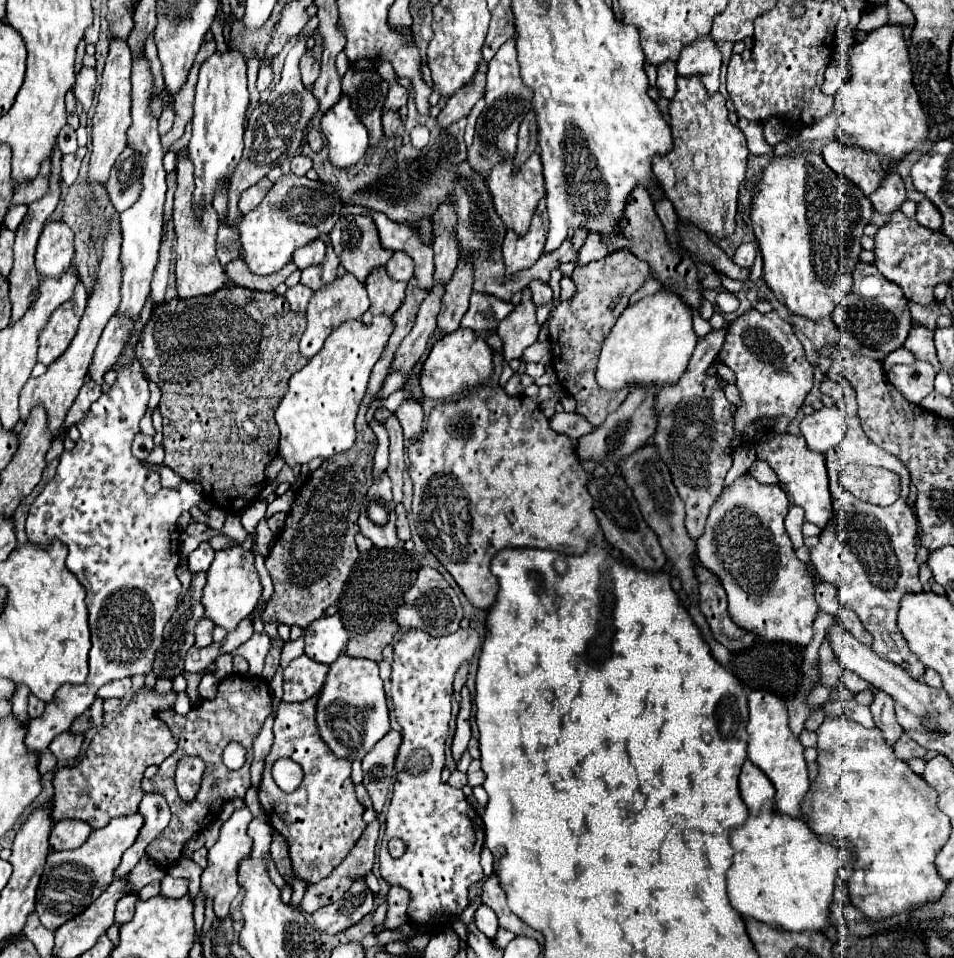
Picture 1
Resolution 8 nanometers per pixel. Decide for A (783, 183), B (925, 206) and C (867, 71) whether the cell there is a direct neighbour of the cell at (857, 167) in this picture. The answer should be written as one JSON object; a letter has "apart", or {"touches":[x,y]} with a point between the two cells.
{"A":{"touches":[842,176]},"B":"apart","C":{"touches":[855,145]}}

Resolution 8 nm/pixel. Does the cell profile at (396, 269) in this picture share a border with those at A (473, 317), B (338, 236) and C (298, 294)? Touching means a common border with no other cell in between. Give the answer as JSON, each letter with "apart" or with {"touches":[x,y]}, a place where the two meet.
{"A":"apart","B":{"touches":[388,260]},"C":"apart"}

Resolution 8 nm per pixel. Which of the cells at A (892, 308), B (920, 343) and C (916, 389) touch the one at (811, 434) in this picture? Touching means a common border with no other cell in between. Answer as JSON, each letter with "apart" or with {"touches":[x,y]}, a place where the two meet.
{"A":"apart","B":"apart","C":"apart"}

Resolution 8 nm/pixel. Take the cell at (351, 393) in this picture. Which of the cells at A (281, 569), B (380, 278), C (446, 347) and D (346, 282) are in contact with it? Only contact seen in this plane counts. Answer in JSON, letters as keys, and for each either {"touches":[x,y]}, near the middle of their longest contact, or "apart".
{"A":{"touches":[365,393]},"B":{"touches":[375,316]},"C":"apart","D":{"touches":[331,333]}}

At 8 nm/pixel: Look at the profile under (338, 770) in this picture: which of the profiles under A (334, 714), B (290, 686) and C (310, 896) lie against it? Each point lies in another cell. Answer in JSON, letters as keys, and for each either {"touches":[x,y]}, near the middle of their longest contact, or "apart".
{"A":{"touches":[321,737]},"B":{"touches":[299,701]},"C":{"touches":[343,859]}}

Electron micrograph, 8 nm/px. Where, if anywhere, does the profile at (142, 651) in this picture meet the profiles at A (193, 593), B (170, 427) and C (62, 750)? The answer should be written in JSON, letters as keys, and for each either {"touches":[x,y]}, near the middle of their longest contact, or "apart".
{"A":{"touches":[162,635]},"B":{"touches":[141,366]},"C":{"touches":[56,736]}}

